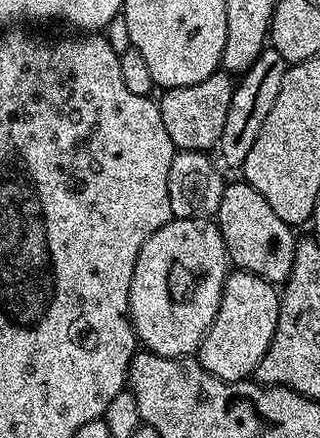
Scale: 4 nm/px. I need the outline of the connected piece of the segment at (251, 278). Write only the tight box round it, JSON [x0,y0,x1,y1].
[198,269,281,383]

